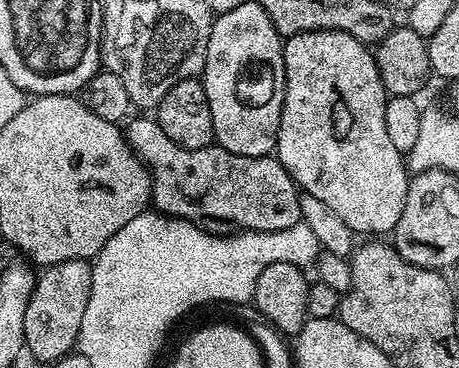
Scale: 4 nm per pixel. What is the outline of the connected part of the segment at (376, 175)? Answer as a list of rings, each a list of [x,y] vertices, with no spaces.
[[[313,30],[303,34],[289,35],[285,39],[282,55],[284,56],[284,68],[286,69],[286,95],[282,105],[280,128],[278,129],[278,144],[276,147],[278,163],[294,177],[294,182],[299,188],[312,197],[316,197],[321,203],[326,204],[328,208],[332,208],[332,212],[336,212],[336,215],[340,216],[340,220],[355,235],[389,235],[394,231],[396,224],[400,220],[400,212],[404,212],[404,200],[410,187],[410,178],[408,177],[408,166],[404,161],[404,156],[400,152],[396,152],[396,147],[390,142],[384,125],[384,108],[386,107],[387,93],[384,84],[380,80],[380,72],[374,63],[371,47],[365,46],[364,43],[356,40],[352,35],[345,34],[339,30]]]

